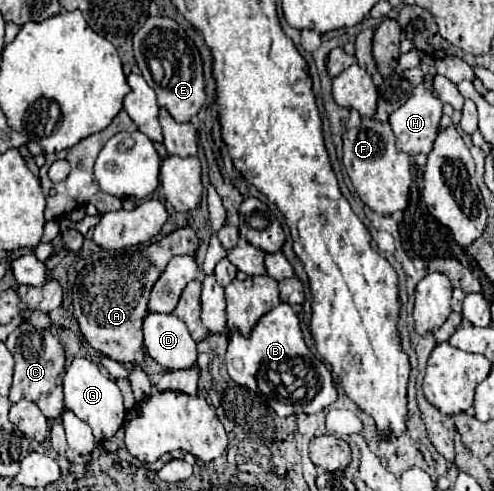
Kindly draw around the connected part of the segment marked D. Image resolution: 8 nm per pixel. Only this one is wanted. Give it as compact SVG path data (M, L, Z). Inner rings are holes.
M149 313L143 323L145 347L165 371L191 369L197 363L197 343L191 339L187 325L175 315Z

